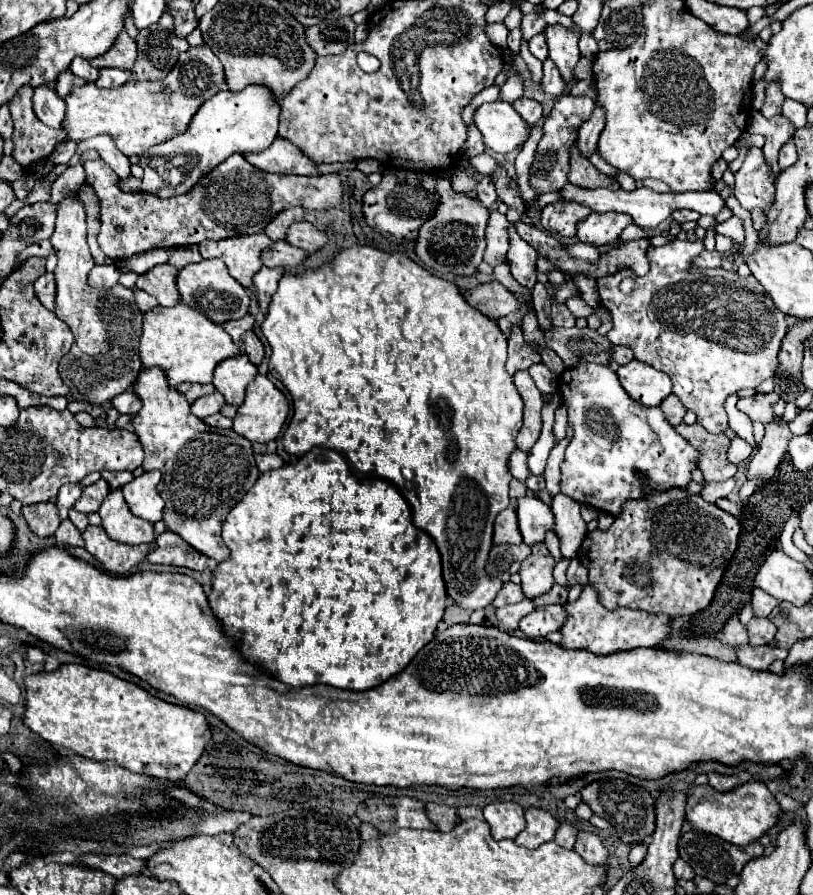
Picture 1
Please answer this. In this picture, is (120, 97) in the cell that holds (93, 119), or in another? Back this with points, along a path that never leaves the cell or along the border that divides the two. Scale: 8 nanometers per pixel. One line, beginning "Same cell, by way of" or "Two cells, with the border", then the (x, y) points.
Same cell, by way of (93, 116), (104, 114)

